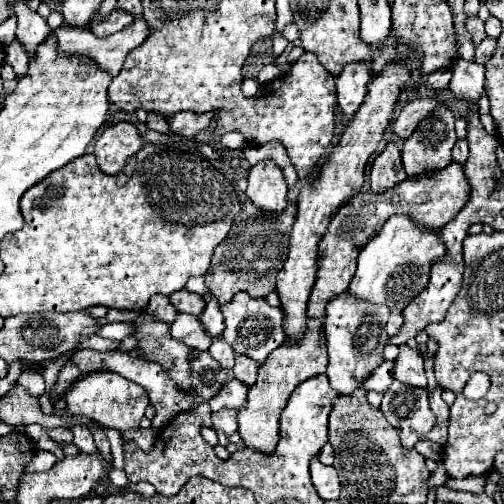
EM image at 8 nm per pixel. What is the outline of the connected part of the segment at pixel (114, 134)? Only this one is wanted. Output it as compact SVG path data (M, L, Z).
M117 123L101 133L93 147L93 155L105 175L117 175L125 161L139 151L139 147L143 147L143 141L137 127L131 123Z

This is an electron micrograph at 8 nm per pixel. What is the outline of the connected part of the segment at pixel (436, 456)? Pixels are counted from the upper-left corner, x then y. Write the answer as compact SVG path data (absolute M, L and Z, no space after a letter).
M419 441L414 448L425 458L431 458L436 462L440 462L443 458L442 446L433 441Z

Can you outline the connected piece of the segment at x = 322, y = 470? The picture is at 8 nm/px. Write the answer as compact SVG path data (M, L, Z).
M313 459L311 461L311 479L313 479L313 485L321 499L331 501L331 499L341 497L341 483L339 483L335 467L321 465L319 459Z

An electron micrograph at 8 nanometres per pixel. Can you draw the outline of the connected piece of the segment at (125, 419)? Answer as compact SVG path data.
M107 371L87 375L87 377L79 379L77 383L73 383L65 395L65 401L67 401L69 415L85 415L85 417L101 423L103 427L113 427L117 431L139 429L145 407L149 405L147 391L143 391L141 385L135 385L121 375L107 373Z

